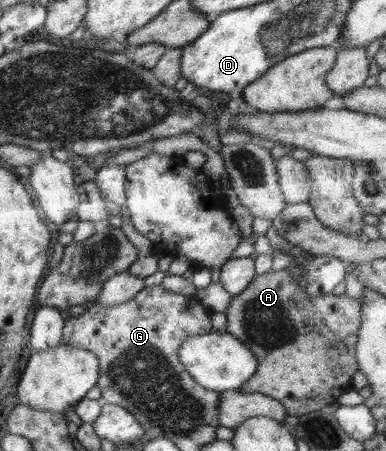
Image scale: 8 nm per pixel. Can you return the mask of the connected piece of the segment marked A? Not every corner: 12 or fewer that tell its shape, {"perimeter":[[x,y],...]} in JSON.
{"perimeter":[[286,269],[256,276],[227,332],[258,372],[239,390],[300,416],[359,370],[348,293],[310,296]]}

